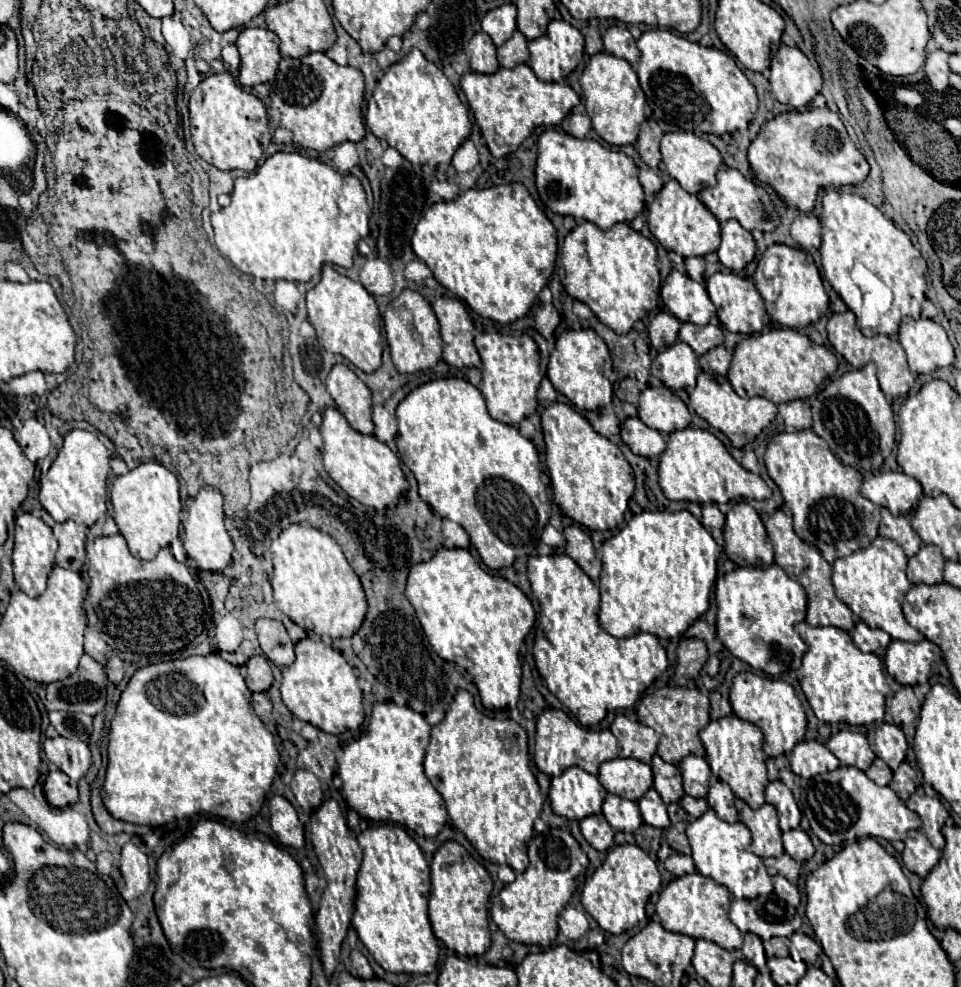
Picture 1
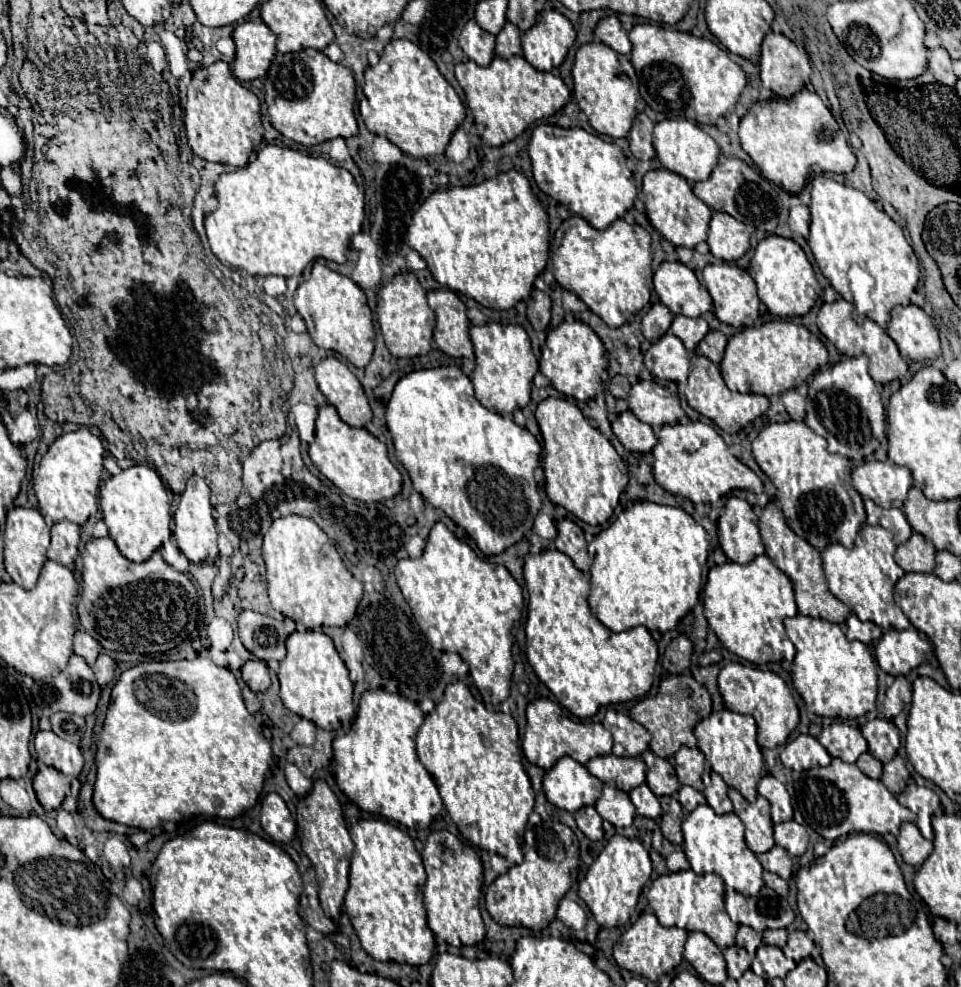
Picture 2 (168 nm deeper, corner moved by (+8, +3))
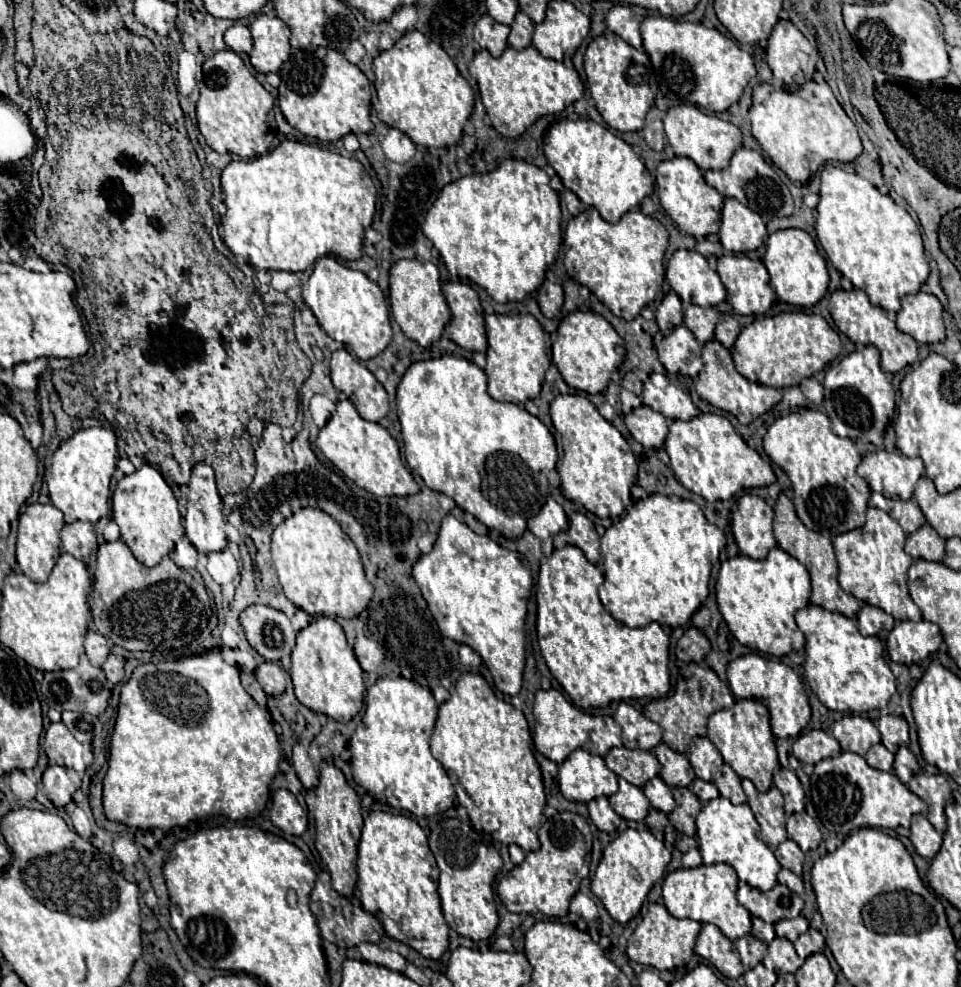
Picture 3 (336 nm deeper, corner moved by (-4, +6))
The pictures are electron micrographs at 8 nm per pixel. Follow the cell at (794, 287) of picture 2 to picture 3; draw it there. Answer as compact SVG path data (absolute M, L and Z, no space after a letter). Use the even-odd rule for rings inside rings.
M789 228L773 232L767 240L767 254L763 262L771 276L771 288L775 290L779 300L797 308L813 308L827 294L829 272L825 258L821 256L815 240L805 230Z

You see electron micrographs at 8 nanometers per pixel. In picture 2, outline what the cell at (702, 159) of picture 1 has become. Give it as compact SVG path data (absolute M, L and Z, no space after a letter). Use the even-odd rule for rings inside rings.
M687 119L659 121L653 129L653 147L665 169L679 173L691 183L705 181L711 175L711 169L717 165L717 159L719 159L719 145L715 143L715 139L709 137L703 129L699 129L693 121L687 121Z

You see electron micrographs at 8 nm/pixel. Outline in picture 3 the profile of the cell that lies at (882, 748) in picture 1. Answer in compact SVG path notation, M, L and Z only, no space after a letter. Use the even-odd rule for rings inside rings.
M895 714L881 716L877 720L877 728L881 732L881 744L889 752L895 754L901 744L909 744L909 728L903 716L895 716Z

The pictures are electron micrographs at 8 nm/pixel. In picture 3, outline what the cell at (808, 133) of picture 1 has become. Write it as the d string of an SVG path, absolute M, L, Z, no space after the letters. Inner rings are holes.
M815 80L807 82L807 88L797 92L775 90L771 84L761 84L753 90L753 106L749 110L751 134L771 158L771 162L781 168L791 182L807 184L811 178L811 154L815 148L825 148L825 162L839 160L843 164L853 162L863 154L861 138L857 126L839 106L831 88Z

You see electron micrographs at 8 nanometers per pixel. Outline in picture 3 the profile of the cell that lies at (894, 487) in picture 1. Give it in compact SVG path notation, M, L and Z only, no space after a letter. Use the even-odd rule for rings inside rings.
M871 452L857 466L857 474L871 486L873 492L885 498L911 500L925 466L921 458L907 458L899 452Z

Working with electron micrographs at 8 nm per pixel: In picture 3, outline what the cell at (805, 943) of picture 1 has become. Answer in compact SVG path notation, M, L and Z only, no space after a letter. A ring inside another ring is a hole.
M809 928L809 930L797 940L795 940L795 950L801 958L807 958L811 954L820 952L825 946L825 939L823 935L816 929Z

